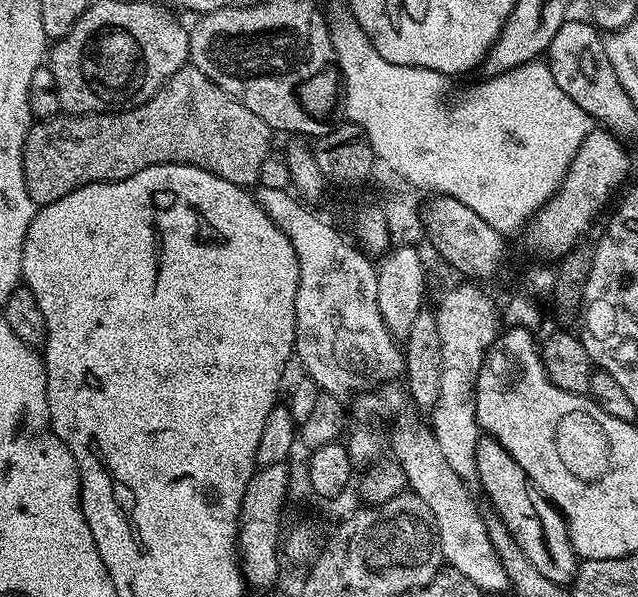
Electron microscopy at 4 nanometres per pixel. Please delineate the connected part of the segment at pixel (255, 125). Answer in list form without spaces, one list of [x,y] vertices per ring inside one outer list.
[[[189,64],[174,72],[150,100],[132,110],[119,110],[116,114],[64,114],[33,121],[24,141],[24,179],[30,200],[37,204],[62,200],[62,196],[91,182],[117,182],[134,176],[134,172],[142,172],[142,168],[162,164],[202,168],[214,176],[222,176],[222,180],[230,180],[230,184],[252,188],[258,183],[262,160],[273,149],[272,137],[272,127],[254,116],[246,104],[218,88],[210,76]]]

